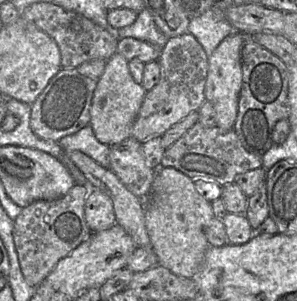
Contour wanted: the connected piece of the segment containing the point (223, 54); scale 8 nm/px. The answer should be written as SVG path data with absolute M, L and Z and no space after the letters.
M233 31L220 42L217 48L208 57L208 72L204 88L205 99L209 101L215 109L216 126L223 130L233 129L236 121L239 94L242 86L241 50L248 38L249 36L243 34L242 32Z

